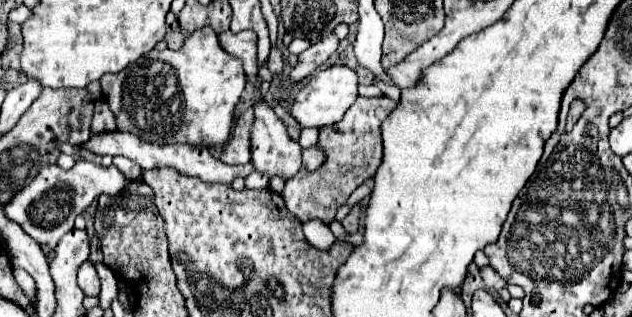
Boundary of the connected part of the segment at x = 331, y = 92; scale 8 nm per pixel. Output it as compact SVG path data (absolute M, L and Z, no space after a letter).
M328 66L326 70L320 70L318 74L310 76L308 82L298 90L292 116L304 126L304 128L324 128L330 124L336 124L342 120L344 112L356 102L358 98L358 74L350 66Z

